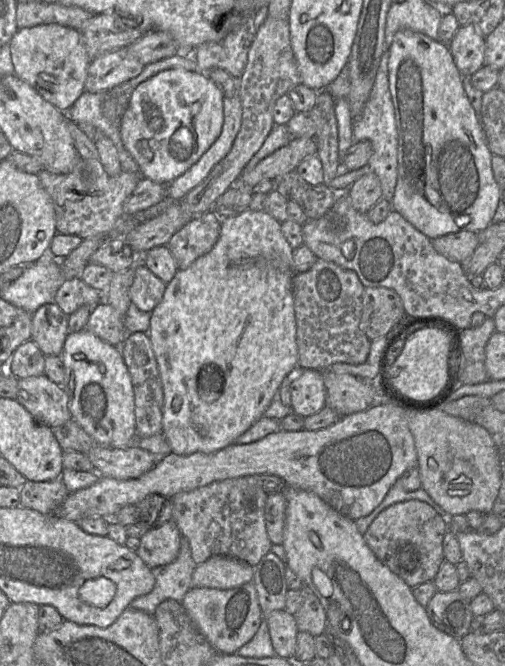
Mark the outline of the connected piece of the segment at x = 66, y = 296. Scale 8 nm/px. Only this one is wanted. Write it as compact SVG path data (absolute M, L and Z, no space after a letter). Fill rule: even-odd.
M81 278L64 281L56 292L54 303L66 314L70 315L81 306L91 308L103 302L105 294L87 285Z

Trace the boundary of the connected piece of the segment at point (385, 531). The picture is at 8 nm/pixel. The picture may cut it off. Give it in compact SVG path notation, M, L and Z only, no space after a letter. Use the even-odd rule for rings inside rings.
M412 499L385 508L372 521L364 539L377 558L411 588L433 581L445 561L443 539L450 529L448 520L428 503Z

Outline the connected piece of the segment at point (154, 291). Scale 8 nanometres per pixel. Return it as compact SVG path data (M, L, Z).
M144 264L139 265L130 287L130 300L141 311L152 312L161 302L166 283L153 274Z

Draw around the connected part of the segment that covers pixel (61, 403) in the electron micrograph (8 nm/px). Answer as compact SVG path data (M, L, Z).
M45 374L19 379L16 400L41 425L54 428L72 419L67 392Z

